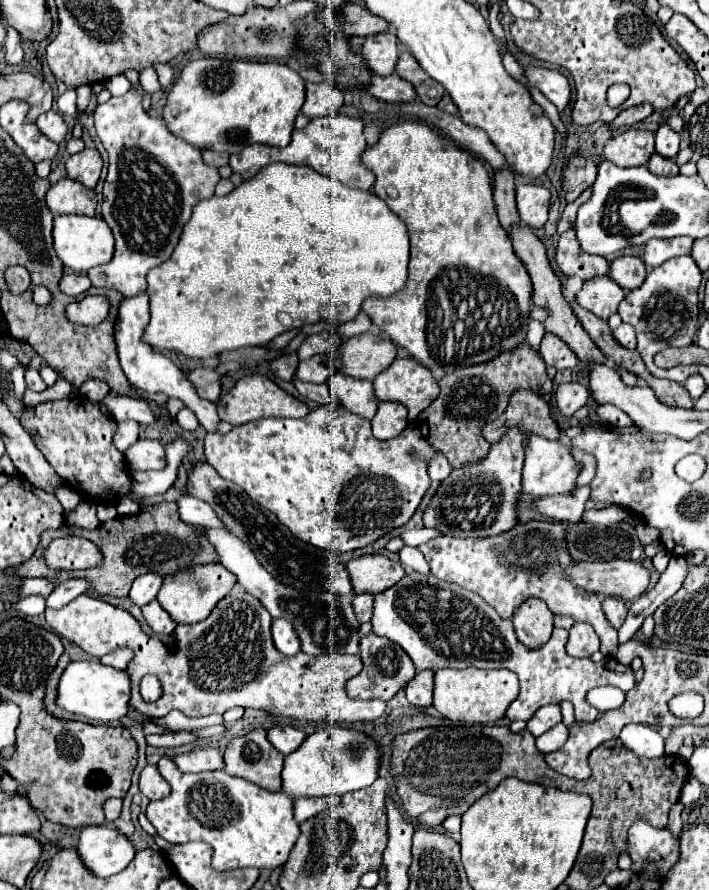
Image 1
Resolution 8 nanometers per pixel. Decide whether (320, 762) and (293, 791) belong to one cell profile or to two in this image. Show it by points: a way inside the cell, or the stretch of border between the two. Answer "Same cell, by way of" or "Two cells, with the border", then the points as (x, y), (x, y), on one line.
Same cell, by way of (307, 777)

